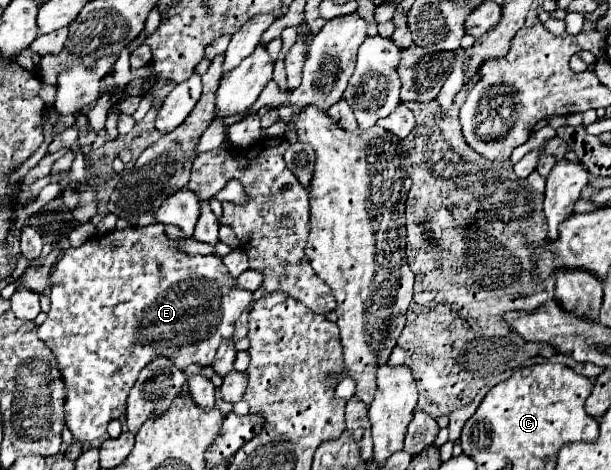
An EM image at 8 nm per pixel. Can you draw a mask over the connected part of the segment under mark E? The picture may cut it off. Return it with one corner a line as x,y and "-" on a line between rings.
154,223
154,225
146,225
146,227
128,227
128,229
122,229
122,231
114,229
114,231
90,237
84,245
80,245
76,249
68,247
62,253
60,261
56,263
56,267
50,275
50,301
52,301
52,309
50,309
46,321
38,327
38,337
52,349
52,353
58,359
60,375
62,375
64,385
66,385
66,405
64,405
66,425
72,431
74,439
84,443
84,441
94,441
94,439
100,439
102,435
106,435
106,425
112,419
120,419
124,415
128,391
136,383
136,379
138,379
140,371
146,367
146,363
152,363
158,357
168,357
178,369
186,369
192,363
196,363
200,367
212,365
220,343
232,339
234,323
242,315
242,311
248,307
248,303
252,301
252,293
238,287
236,279
228,273
228,269
226,269
226,265
222,263
220,257
214,257
214,255
188,255
188,253
180,251
178,245
164,235
164,225

